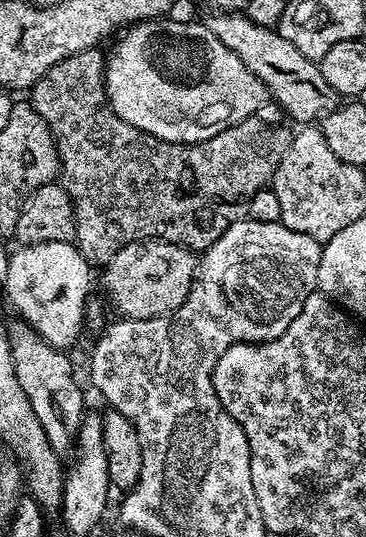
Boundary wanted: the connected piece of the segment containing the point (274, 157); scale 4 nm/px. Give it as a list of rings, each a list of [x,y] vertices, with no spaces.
[[[96,48],[77,52],[57,64],[53,64],[53,68],[49,68],[49,72],[45,72],[45,76],[41,76],[41,80],[37,80],[29,90],[29,95],[31,94],[29,104],[43,117],[45,124],[49,124],[55,147],[59,153],[61,185],[65,187],[67,195],[71,197],[71,202],[75,205],[74,241],[77,243],[79,251],[83,253],[83,259],[92,264],[105,264],[117,251],[125,248],[125,244],[143,242],[147,238],[159,238],[163,242],[175,242],[178,246],[186,246],[192,252],[206,250],[234,222],[240,221],[246,215],[247,201],[251,199],[253,194],[270,187],[271,177],[277,172],[277,164],[281,164],[281,156],[285,156],[285,152],[291,143],[292,131],[286,130],[286,125],[265,124],[260,118],[254,117],[241,120],[237,124],[225,128],[225,132],[217,132],[217,136],[213,136],[204,142],[162,142],[161,139],[154,138],[152,134],[146,134],[129,124],[125,124],[125,120],[121,120],[121,116],[112,112],[111,105],[107,103],[107,89],[103,83],[105,54],[104,51],[101,51],[102,49]]]

